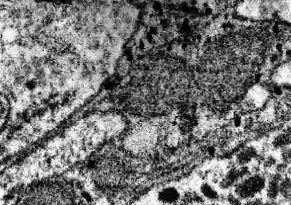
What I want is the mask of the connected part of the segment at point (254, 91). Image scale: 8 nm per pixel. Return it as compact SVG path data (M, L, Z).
M252 83L246 93L242 95L242 99L238 101L240 109L244 113L250 113L250 111L258 111L258 109L264 109L266 101L270 99L270 89L262 83Z

